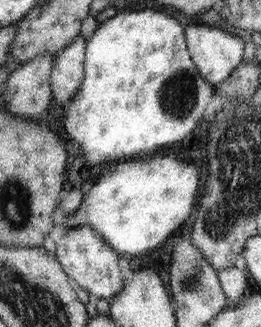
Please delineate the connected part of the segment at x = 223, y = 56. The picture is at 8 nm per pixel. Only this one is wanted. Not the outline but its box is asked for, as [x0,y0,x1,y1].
[186,25,245,86]

